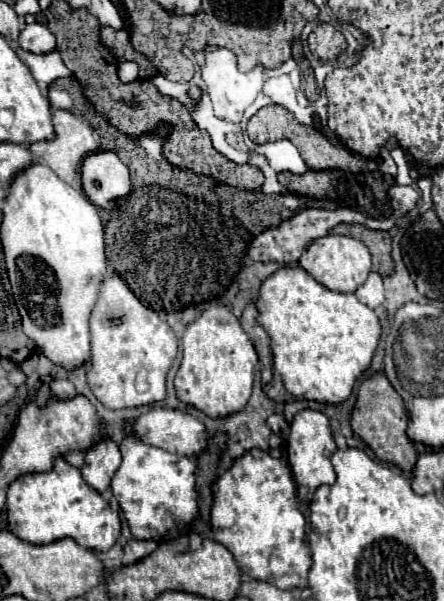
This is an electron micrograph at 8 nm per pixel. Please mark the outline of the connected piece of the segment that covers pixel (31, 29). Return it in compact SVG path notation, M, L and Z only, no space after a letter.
M27 24L19 34L19 46L33 54L45 54L55 48L55 36L43 24Z

